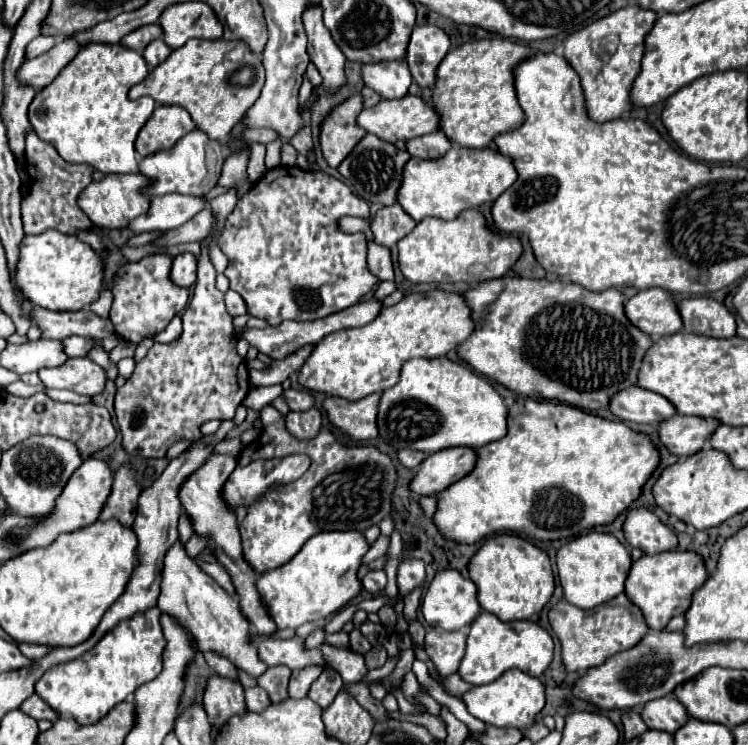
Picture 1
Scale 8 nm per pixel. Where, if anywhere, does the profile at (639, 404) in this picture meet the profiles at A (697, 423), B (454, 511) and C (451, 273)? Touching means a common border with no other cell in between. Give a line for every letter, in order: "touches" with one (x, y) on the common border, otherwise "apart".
A: touches (667, 418)
B: touches (575, 407)
C: touches (487, 279)

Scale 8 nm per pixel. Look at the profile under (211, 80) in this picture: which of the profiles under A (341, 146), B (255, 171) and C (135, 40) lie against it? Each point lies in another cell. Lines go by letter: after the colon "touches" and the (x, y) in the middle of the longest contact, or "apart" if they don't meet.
A: apart
B: apart
C: apart

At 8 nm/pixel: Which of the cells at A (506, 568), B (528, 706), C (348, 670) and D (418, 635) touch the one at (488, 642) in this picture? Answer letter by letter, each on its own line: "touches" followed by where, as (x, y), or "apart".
A: touches (505, 620)
B: touches (504, 672)
C: apart
D: apart

